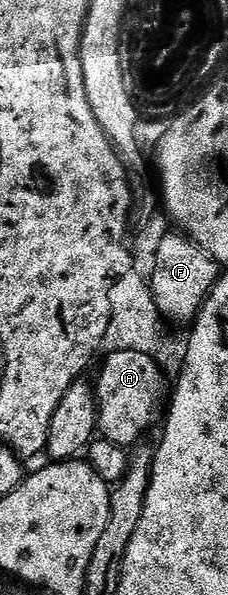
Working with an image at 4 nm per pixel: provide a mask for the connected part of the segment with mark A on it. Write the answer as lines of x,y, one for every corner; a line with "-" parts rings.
115,350
114,352
108,352
106,354
107,362
103,365
103,370
99,373
99,385
97,381
97,397
98,397
98,407
99,407
99,423
97,426
98,432
102,434
104,438
108,441
112,441
114,445
121,445
124,447
132,447
139,442
143,441
144,438
148,436
147,432
151,429
151,424
155,421
155,416
159,413
159,404
164,404
165,395
163,399
163,369
158,365
156,358
152,356
150,353
142,353
141,351
133,351
133,350

